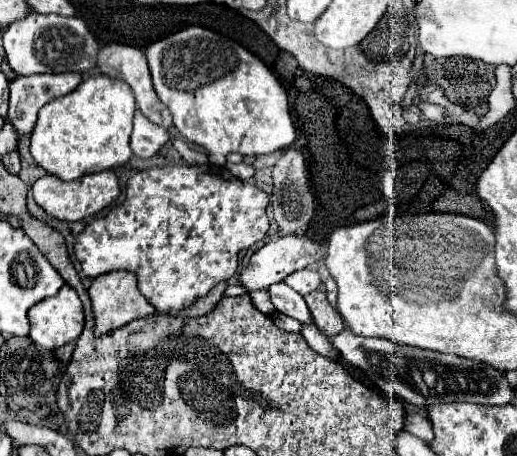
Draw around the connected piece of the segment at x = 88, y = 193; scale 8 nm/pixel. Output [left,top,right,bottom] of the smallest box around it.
[31,169,119,221]

